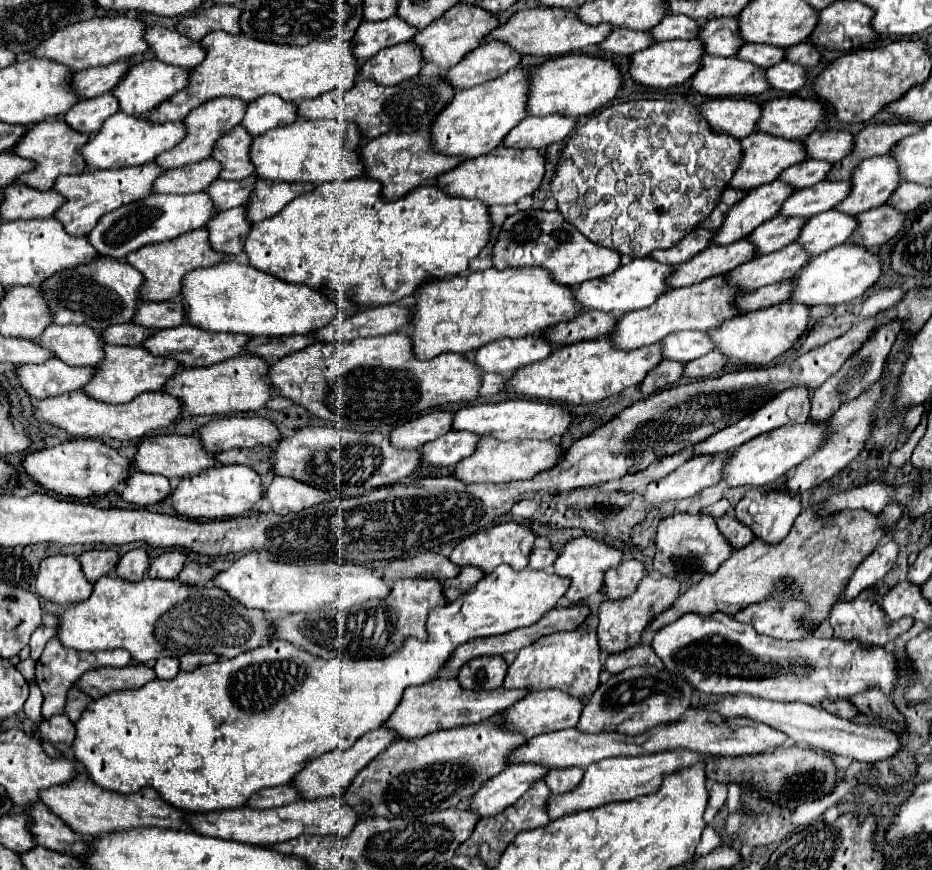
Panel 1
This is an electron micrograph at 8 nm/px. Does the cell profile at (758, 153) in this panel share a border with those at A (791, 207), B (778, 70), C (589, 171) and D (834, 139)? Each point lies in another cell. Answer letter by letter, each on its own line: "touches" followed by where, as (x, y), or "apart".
A: apart
B: apart
C: touches (738, 164)
D: touches (804, 149)

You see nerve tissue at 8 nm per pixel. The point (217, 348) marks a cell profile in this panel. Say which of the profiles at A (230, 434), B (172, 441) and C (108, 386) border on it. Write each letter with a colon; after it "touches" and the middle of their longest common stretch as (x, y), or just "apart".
A: apart
B: apart
C: touches (161, 356)

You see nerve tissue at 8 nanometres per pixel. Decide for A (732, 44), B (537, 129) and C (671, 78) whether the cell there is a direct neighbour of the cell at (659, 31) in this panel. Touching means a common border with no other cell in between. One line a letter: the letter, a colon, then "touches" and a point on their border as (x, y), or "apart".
A: touches (699, 30)
B: apart
C: touches (674, 38)

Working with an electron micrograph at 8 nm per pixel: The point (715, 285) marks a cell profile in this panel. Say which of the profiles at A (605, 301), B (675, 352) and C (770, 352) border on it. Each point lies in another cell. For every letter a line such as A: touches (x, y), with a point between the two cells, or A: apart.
A: touches (644, 307)
B: touches (679, 331)
C: touches (721, 322)

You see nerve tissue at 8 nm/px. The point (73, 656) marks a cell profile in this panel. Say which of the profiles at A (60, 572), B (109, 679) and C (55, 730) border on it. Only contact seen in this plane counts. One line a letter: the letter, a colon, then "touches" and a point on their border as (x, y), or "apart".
A: apart
B: touches (100, 667)
C: touches (53, 715)

